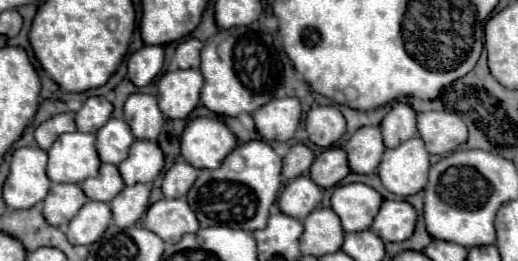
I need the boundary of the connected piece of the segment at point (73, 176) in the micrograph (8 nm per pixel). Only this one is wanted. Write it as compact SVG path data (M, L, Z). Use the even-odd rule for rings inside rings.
M70 132L60 134L48 150L46 174L52 182L82 182L90 174L98 174L98 152L94 150L94 134Z

